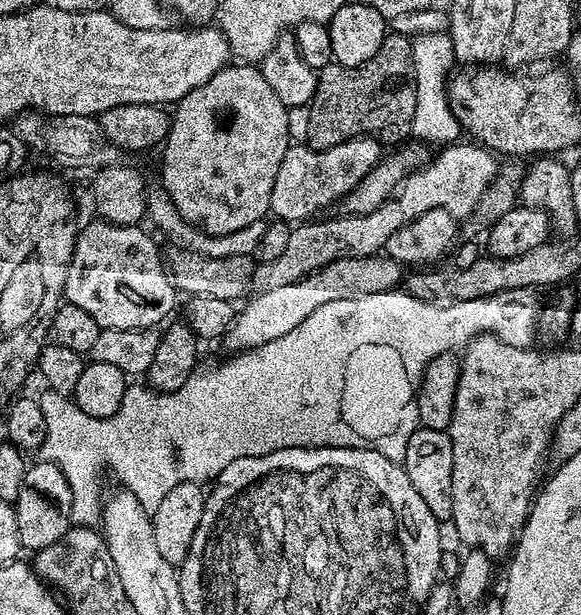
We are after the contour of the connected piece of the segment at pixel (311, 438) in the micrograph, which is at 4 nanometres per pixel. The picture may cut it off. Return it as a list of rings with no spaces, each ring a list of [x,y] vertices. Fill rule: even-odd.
[[[394,289],[392,291],[380,291],[379,293],[367,293],[363,297],[355,297],[347,301],[331,301],[328,305],[322,305],[320,309],[315,309],[315,313],[311,313],[311,317],[307,317],[299,325],[295,325],[295,329],[283,333],[283,337],[279,337],[275,341],[267,341],[267,345],[259,345],[250,351],[234,354],[229,357],[226,363],[219,364],[210,375],[194,374],[193,378],[188,379],[177,391],[155,393],[153,388],[148,385],[142,385],[142,387],[126,386],[119,409],[106,419],[91,417],[87,413],[83,413],[83,409],[79,409],[70,396],[60,395],[58,391],[45,389],[42,390],[42,395],[39,395],[39,402],[45,418],[45,440],[39,455],[46,463],[56,463],[57,468],[67,477],[69,488],[73,491],[72,522],[77,525],[93,525],[99,519],[99,499],[97,503],[96,493],[89,488],[90,445],[99,445],[92,451],[92,454],[97,459],[101,458],[125,482],[122,484],[132,491],[134,497],[146,509],[157,507],[159,501],[163,501],[163,497],[167,497],[167,493],[171,493],[171,489],[182,480],[191,483],[201,483],[206,481],[205,479],[213,481],[216,480],[220,471],[227,469],[227,465],[231,465],[231,461],[235,461],[239,457],[244,455],[266,455],[272,451],[287,449],[288,447],[354,447],[355,449],[367,449],[375,453],[383,453],[383,457],[387,457],[393,463],[404,464],[407,441],[419,426],[417,422],[417,387],[420,385],[423,373],[430,361],[440,355],[450,354],[454,350],[453,343],[459,342],[458,344],[460,344],[478,333],[492,333],[501,342],[512,347],[528,348],[530,346],[529,342],[533,339],[533,331],[535,335],[533,307],[529,303],[516,303],[513,299],[516,298],[490,297],[488,299],[438,305],[417,299],[404,289]]]

